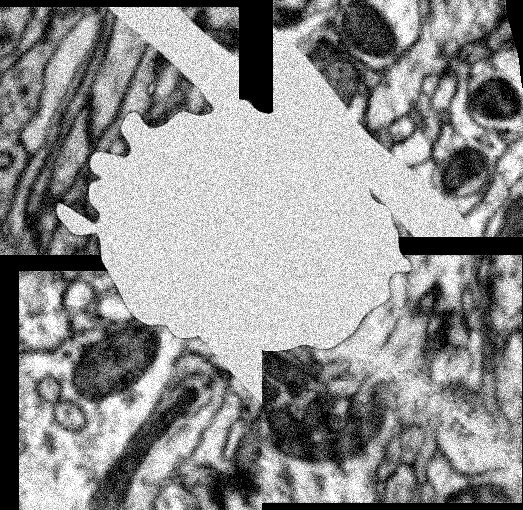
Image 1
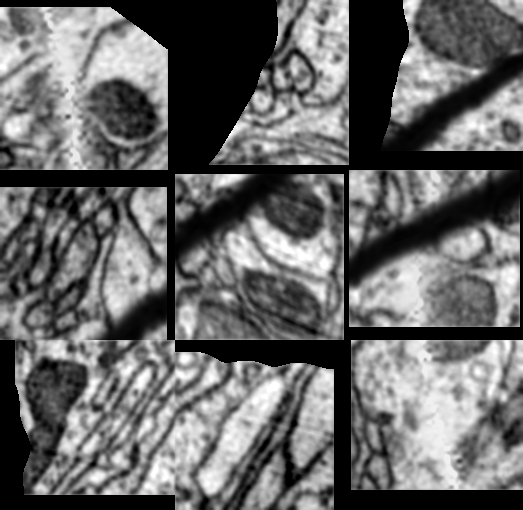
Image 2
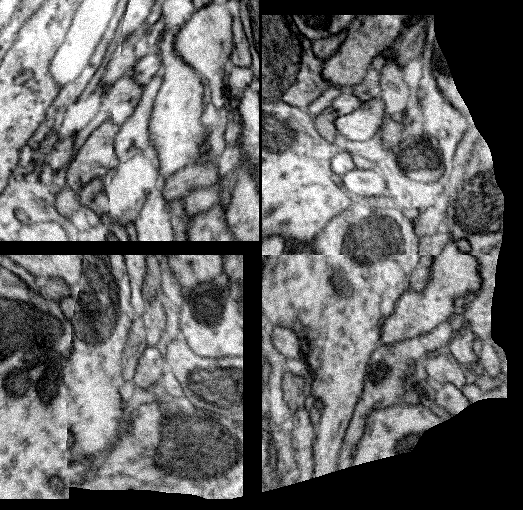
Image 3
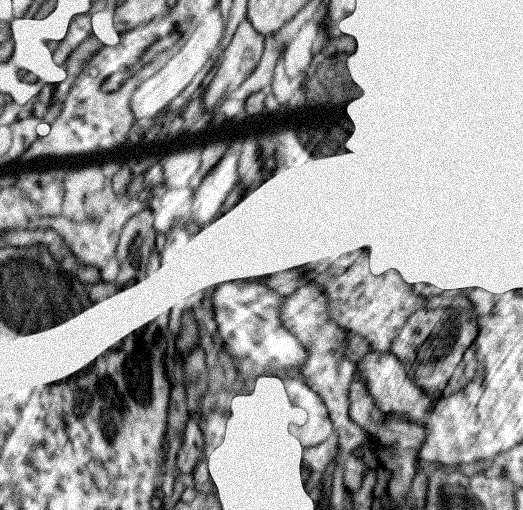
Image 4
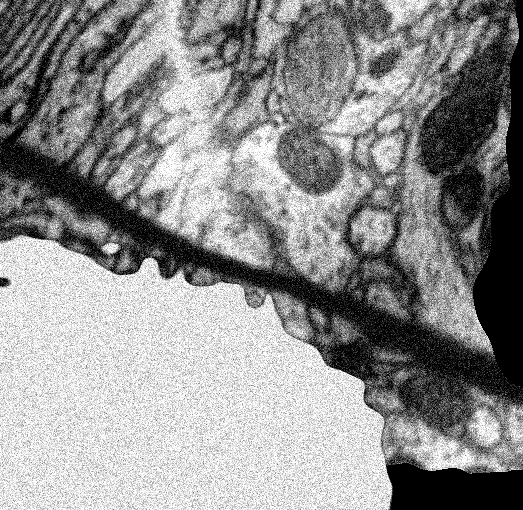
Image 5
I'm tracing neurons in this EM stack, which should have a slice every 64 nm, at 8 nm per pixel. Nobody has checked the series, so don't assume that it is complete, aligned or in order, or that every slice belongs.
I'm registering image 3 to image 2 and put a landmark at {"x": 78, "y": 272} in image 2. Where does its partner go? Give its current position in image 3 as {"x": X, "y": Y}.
{"x": 103, "y": 159}

